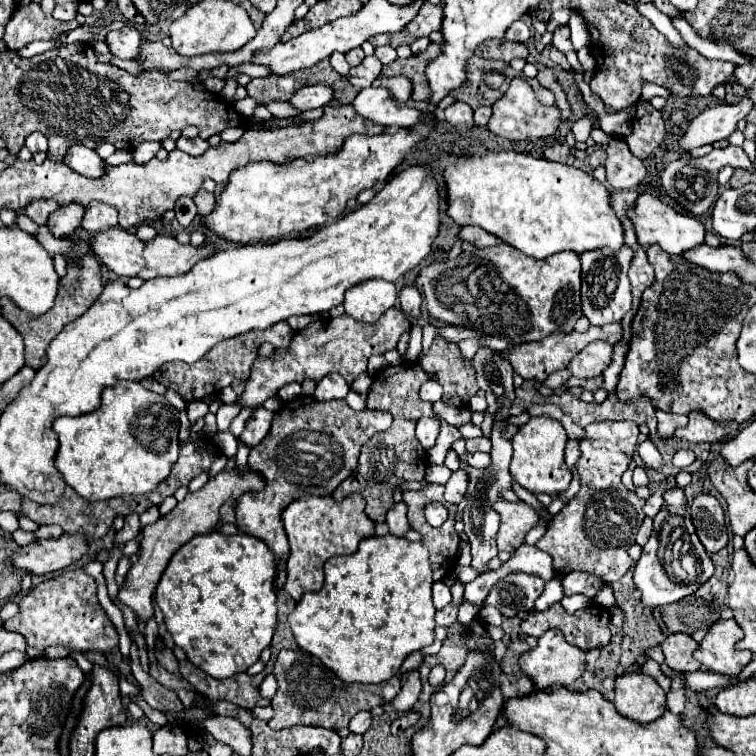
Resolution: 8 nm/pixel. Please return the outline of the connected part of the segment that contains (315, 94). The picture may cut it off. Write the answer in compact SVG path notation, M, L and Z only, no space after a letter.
M312 85L312 87L302 87L294 97L292 97L292 105L300 111L306 109L316 109L316 107L324 107L330 99L334 99L334 91L326 85Z

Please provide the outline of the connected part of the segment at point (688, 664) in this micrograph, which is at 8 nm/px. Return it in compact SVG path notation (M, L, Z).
M684 633L670 635L662 643L666 665L670 669L700 669L702 665L694 659L696 649L698 649L698 643Z

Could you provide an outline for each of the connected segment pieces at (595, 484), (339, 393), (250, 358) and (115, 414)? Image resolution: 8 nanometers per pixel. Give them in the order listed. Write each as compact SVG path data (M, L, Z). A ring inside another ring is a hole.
M603 421L592 423L586 427L586 439L580 441L582 457L576 465L578 475L580 475L580 491L574 495L574 499L562 507L562 511L552 517L548 523L548 529L544 537L536 543L538 549L546 551L554 559L554 569L558 573L570 573L570 571L588 571L598 577L602 577L608 585L618 581L632 565L634 561L626 553L630 545L634 545L636 539L636 529L640 529L644 521L644 499L628 491L622 483L620 477L628 469L634 449L638 445L640 431L638 425L633 421Z
M330 373L328 377L324 377L318 385L316 385L316 393L314 397L318 401L332 401L332 399L344 399L348 395L350 387L344 381L344 377L340 377L338 373Z
M280 321L280 323L272 325L272 329L242 333L240 337L232 337L228 341L222 341L220 345L212 347L200 361L196 361L196 365L184 365L182 361L174 361L174 363L162 365L152 375L152 379L156 379L164 387L176 391L188 403L190 401L200 401L204 395L220 393L224 387L232 385L236 379L244 379L246 381L250 377L250 367L252 367L252 363L254 363L254 359L258 355L260 345L270 343L274 349L288 349L292 337L294 337L294 329L286 321Z
M118 381L112 387L104 387L102 405L86 415L58 417L54 431L60 437L60 449L56 455L56 467L64 475L64 481L88 501L104 501L120 495L142 495L154 491L168 475L178 459L178 411L158 393L144 389L140 383Z

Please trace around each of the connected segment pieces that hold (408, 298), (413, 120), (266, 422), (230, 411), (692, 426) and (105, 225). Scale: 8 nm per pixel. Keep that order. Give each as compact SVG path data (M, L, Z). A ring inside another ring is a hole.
M404 285L402 291L398 293L400 299L400 309L404 311L404 315L416 319L420 317L420 303L422 303L422 295L414 285Z
M366 87L354 99L354 109L384 127L414 127L418 123L430 123L432 117L424 111L410 109L406 103L396 101L384 87Z
M258 407L250 415L250 419L246 421L246 429L238 437L238 441L244 443L244 445L248 445L248 447L256 447L264 439L264 435L268 433L270 423L272 423L272 413L268 409L264 409L264 407Z
M236 401L236 403L232 403L232 405L220 405L220 409L218 409L218 413L216 413L218 429L220 429L220 431L226 431L226 429L230 427L230 421L240 413L240 409L242 409L240 401Z
M692 411L688 417L690 417L690 423L686 427L682 427L682 429L676 429L674 435L680 437L680 439L692 441L692 443L700 443L700 441L718 443L718 441L734 435L738 431L738 427L740 427L734 421L724 421L724 423L712 421L700 411Z
M90 203L86 207L84 219L82 219L82 229L88 233L98 233L100 229L110 229L118 225L118 213L110 205L104 203Z

